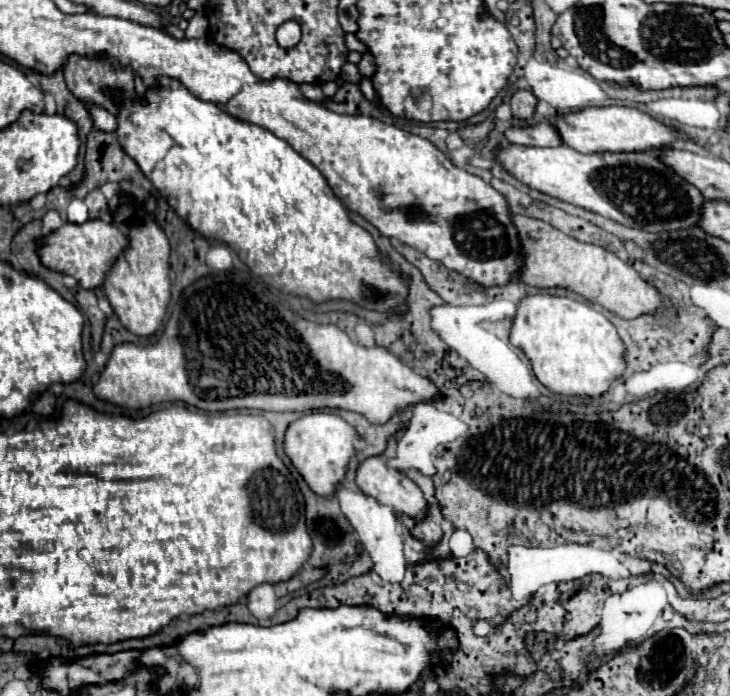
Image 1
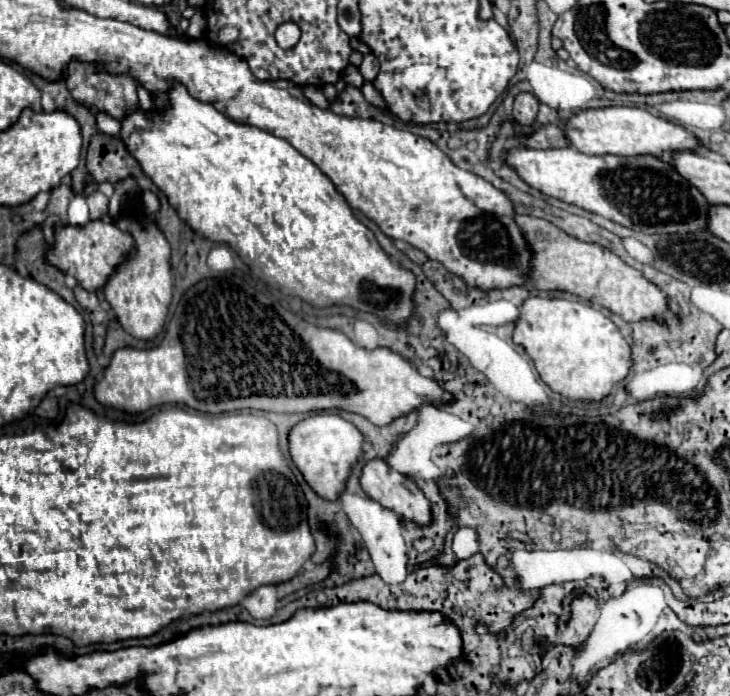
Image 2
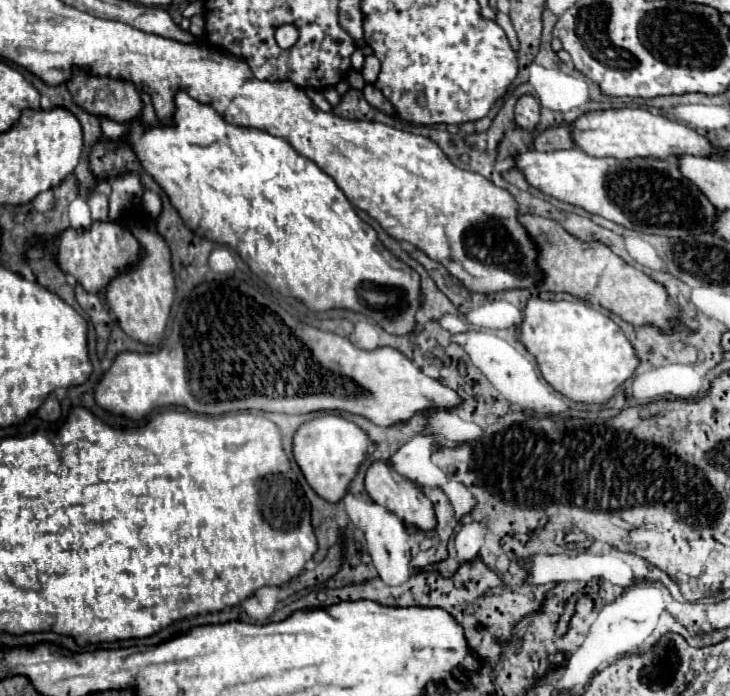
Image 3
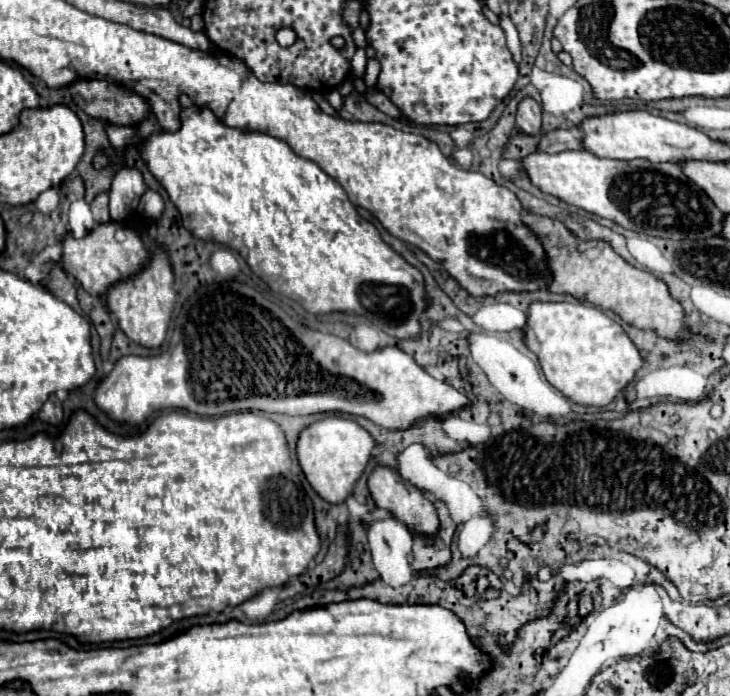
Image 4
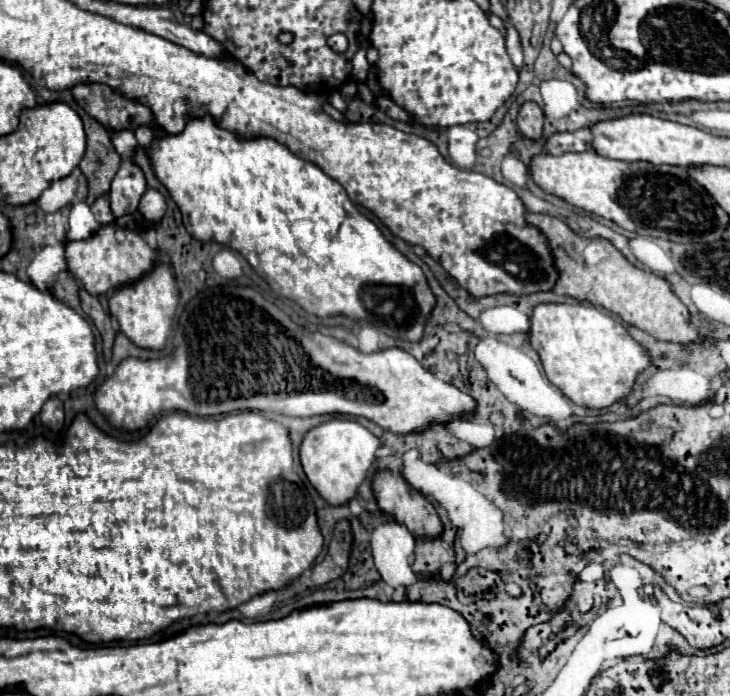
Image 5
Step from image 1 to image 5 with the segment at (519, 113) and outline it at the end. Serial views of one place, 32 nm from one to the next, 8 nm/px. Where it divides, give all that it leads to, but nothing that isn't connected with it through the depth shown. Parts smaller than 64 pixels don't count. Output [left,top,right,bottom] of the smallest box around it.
[518,102,544,140]

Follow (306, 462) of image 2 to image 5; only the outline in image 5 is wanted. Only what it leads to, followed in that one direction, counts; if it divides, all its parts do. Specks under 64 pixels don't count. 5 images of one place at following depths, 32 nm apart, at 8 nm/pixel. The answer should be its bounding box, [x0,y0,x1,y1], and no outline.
[300,418,380,506]

